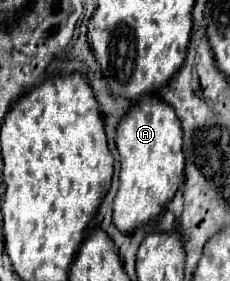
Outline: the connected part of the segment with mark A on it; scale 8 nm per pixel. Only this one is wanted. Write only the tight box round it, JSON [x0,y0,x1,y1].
[114,95,184,235]

